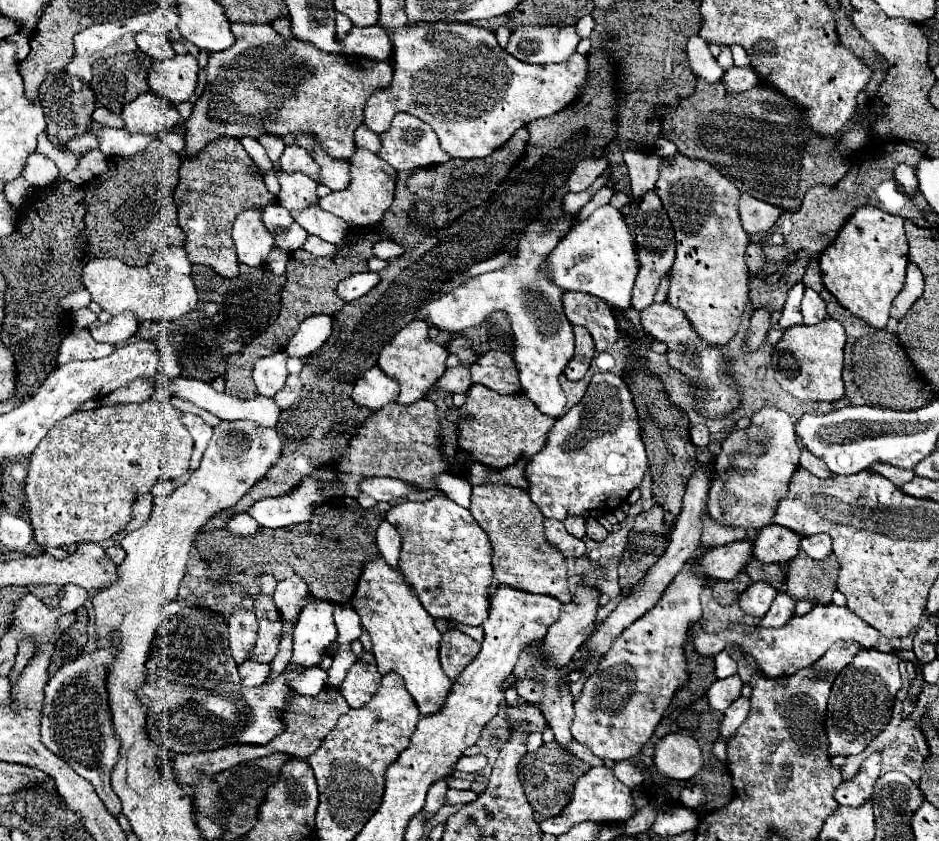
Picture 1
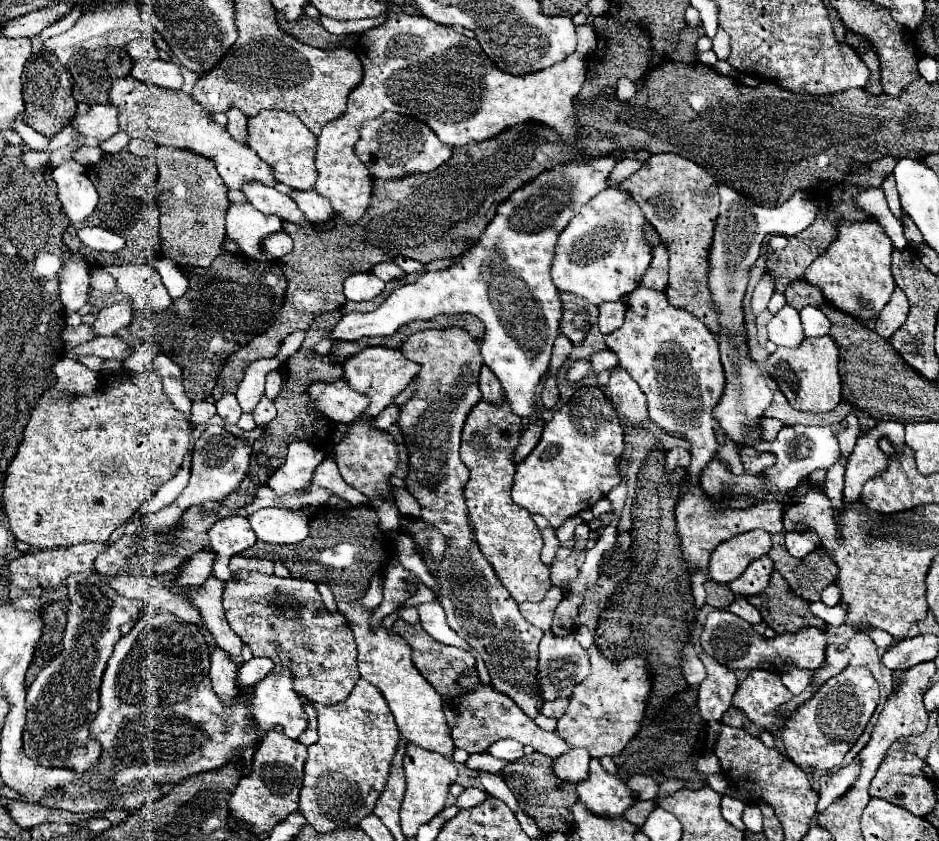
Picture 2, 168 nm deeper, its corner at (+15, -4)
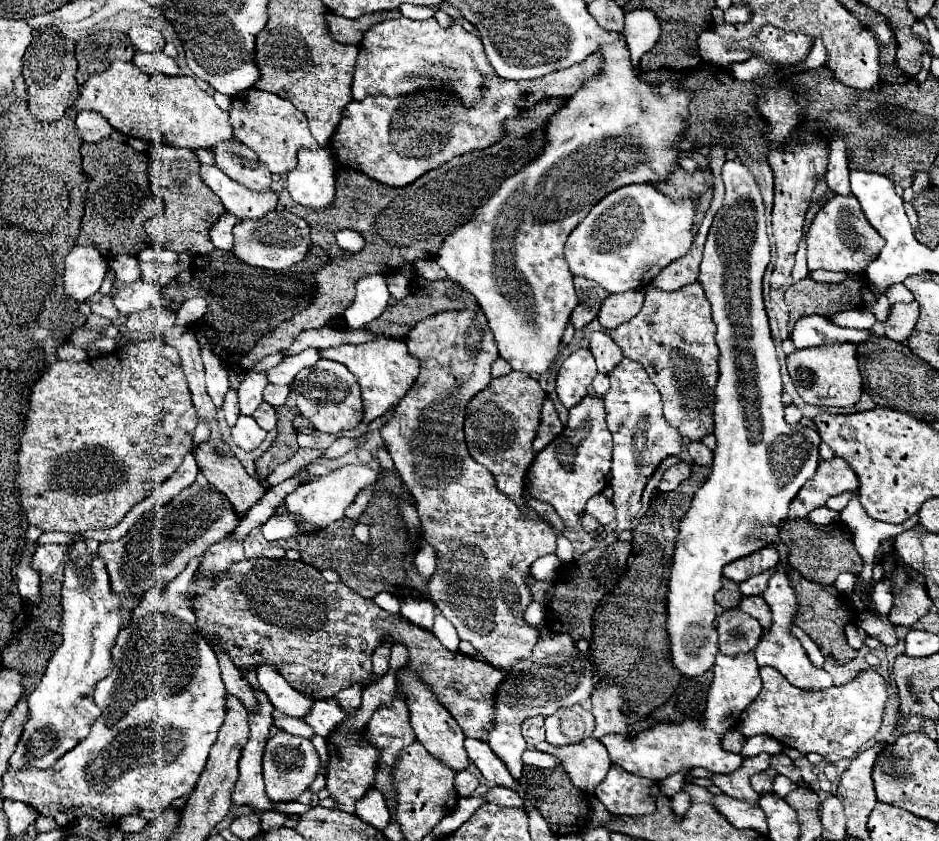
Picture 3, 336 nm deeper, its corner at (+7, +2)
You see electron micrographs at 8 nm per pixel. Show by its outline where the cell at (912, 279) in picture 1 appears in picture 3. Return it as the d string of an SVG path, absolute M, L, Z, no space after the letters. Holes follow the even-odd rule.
M917 301L911 303L897 303L891 305L889 319L885 321L885 335L893 341L905 343L907 337L911 335L915 323L919 319L919 305Z

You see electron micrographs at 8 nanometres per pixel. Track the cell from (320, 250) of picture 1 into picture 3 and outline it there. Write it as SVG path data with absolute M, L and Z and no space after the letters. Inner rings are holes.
M285 211L267 213L259 221L241 221L235 225L233 235L235 235L235 249L233 249L235 257L239 261L245 261L247 265L263 269L273 271L287 269L297 261L301 261L309 251L309 225L301 217Z

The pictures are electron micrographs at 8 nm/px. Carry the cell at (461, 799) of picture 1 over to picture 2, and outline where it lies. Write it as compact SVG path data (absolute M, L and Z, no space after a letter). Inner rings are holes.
M469 787L469 789L465 789L465 791L459 795L459 799L457 799L457 807L459 807L459 809L477 807L477 805L481 805L481 803L487 801L487 799L489 799L489 793L481 791L481 789L473 789L473 787Z

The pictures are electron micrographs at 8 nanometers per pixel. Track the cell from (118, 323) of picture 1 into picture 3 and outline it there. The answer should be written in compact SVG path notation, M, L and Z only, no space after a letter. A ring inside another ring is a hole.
M113 275L111 299L113 299L113 305L117 307L121 317L129 317L133 313L139 313L139 311L147 309L157 293L161 293L157 289L157 285L151 285L151 283L141 281L141 279L133 281L133 283L117 285L117 277Z

